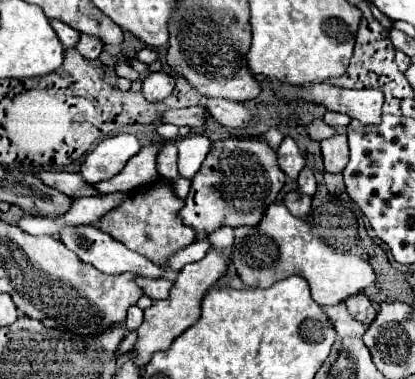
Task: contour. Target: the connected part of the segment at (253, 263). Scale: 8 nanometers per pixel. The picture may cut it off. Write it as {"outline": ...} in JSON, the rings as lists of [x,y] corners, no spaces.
{"outline":[[[271,203],[267,207],[267,213],[255,227],[237,227],[235,229],[235,243],[233,243],[233,263],[237,267],[237,273],[241,281],[249,287],[271,287],[273,283],[289,277],[289,275],[301,275],[309,281],[311,285],[311,295],[319,305],[335,305],[345,301],[351,295],[361,293],[365,287],[369,287],[375,281],[373,267],[363,261],[357,255],[347,255],[347,253],[335,253],[333,248],[311,235],[311,229],[307,221],[293,217],[285,205]]]}

